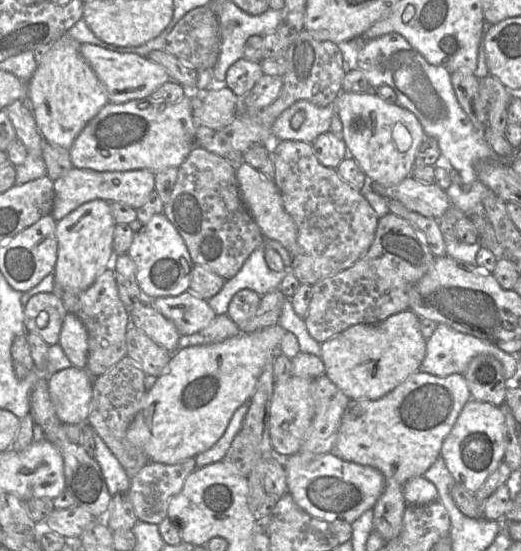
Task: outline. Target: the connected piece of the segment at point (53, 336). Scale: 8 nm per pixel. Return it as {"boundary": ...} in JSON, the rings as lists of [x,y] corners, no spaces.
{"boundary":[[[51,293],[32,296],[24,307],[26,332],[40,336],[49,346],[59,343],[59,336],[67,314],[62,299]]]}

